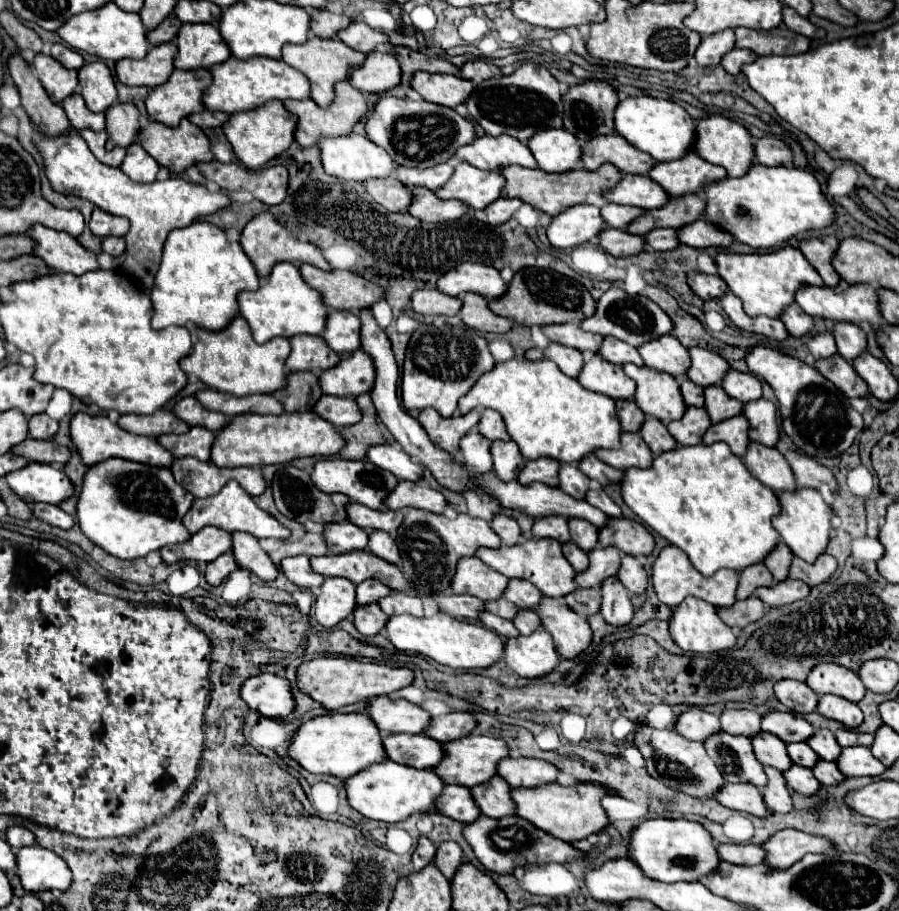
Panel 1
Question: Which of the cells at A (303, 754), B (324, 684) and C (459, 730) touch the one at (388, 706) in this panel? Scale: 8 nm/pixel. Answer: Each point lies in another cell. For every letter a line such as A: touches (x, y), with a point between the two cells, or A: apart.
A: touches (373, 722)
B: touches (376, 696)
C: touches (427, 725)

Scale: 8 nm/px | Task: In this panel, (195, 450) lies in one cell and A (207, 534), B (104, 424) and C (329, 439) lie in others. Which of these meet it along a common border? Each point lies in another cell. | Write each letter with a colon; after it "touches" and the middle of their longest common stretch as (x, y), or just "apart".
A: apart
B: touches (165, 447)
C: touches (212, 446)

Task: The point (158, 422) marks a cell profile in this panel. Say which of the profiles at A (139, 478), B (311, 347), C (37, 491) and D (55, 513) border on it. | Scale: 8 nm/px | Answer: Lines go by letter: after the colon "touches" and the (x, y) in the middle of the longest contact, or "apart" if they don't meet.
A: apart
B: apart
C: apart
D: apart

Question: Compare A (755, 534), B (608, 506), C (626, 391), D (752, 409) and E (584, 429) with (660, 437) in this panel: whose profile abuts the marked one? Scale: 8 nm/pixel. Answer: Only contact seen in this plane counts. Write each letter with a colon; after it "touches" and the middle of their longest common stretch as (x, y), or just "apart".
A: touches (667, 451)
B: apart
C: apart
D: apart
E: apart

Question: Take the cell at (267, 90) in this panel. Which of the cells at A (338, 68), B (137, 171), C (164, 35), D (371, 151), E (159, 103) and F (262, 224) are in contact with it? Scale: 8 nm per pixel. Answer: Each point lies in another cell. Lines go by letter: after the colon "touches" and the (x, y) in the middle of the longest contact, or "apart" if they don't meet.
A: touches (299, 71)
B: apart
C: apart
D: apart
E: touches (206, 87)
F: apart

